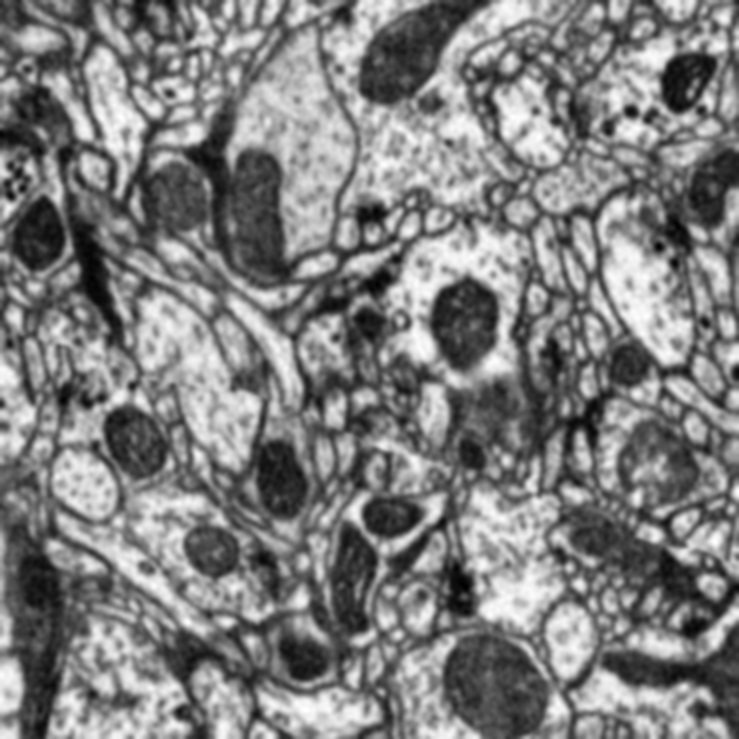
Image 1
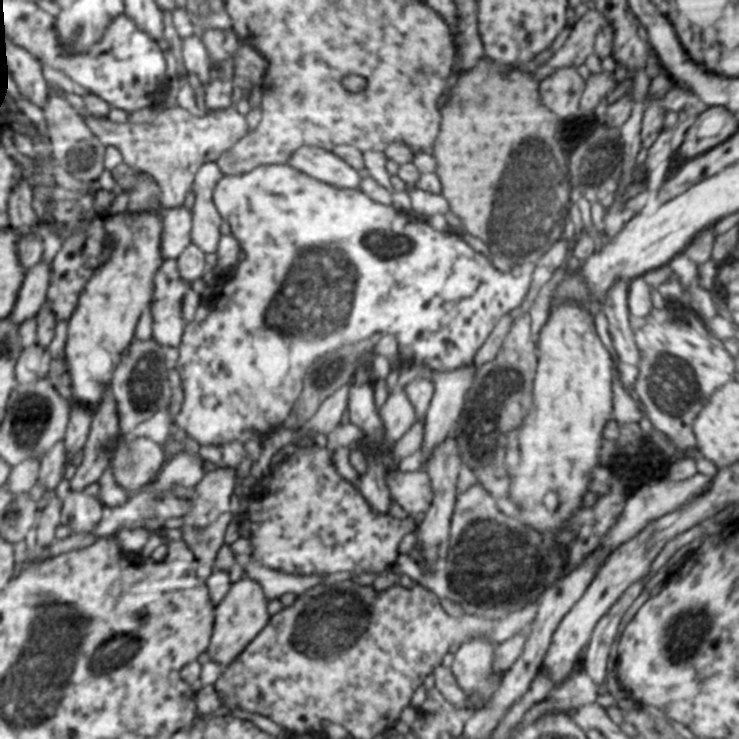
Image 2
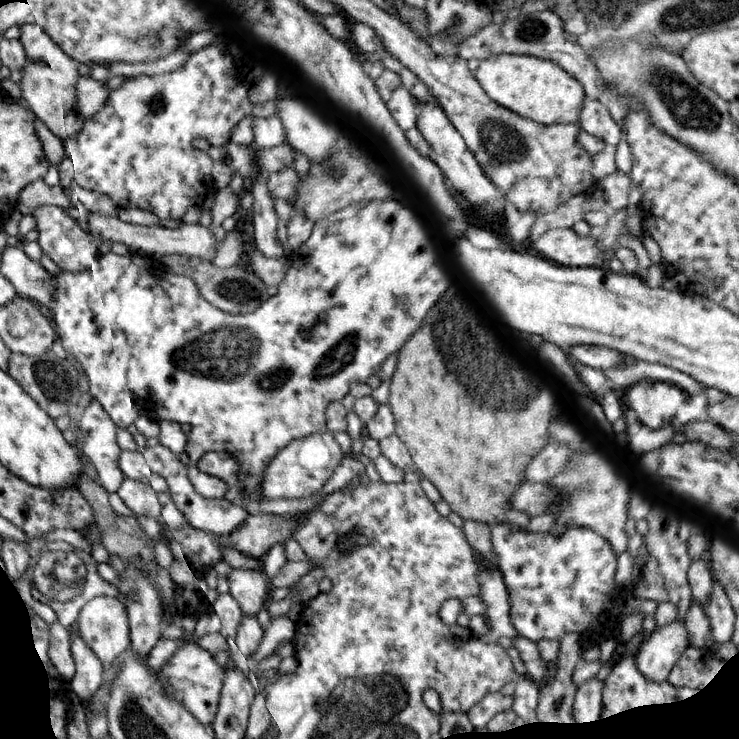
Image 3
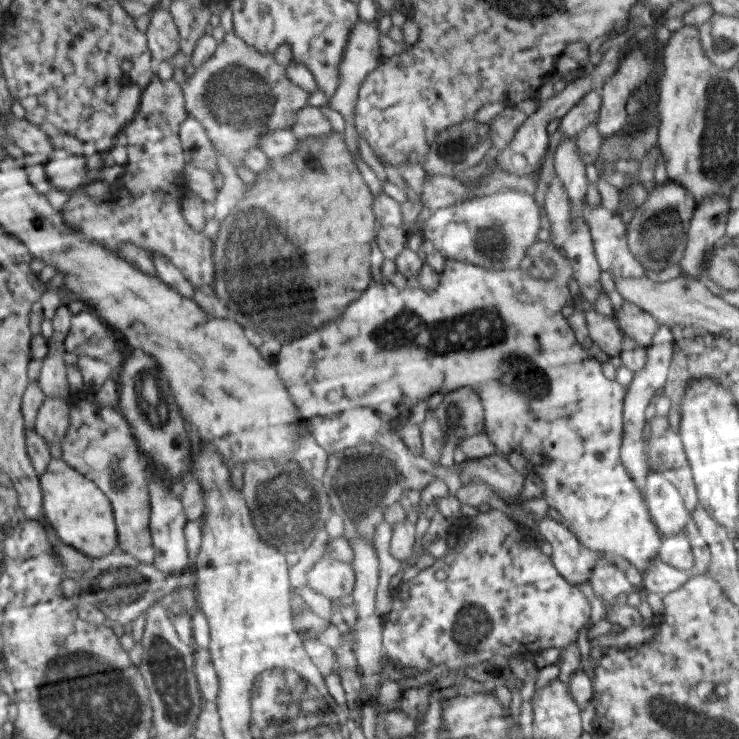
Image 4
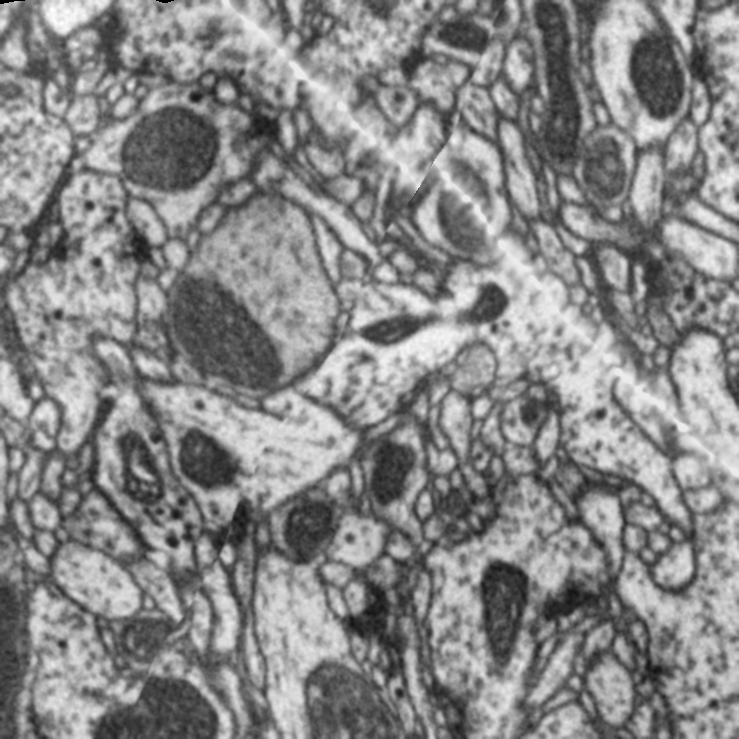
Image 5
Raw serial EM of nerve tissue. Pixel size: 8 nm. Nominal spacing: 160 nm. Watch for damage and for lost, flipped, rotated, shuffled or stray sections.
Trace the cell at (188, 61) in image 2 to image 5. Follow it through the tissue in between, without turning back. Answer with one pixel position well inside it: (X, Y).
(523, 194)

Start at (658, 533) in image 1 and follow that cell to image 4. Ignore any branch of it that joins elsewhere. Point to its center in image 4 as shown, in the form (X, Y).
(664, 505)

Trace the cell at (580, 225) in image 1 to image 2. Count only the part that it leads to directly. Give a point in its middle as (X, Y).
(176, 234)

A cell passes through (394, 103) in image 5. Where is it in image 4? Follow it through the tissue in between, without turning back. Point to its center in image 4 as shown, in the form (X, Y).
(504, 127)

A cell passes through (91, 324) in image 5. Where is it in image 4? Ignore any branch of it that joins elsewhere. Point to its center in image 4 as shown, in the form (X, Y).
(145, 209)

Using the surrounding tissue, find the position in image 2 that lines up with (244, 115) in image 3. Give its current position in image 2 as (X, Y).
(385, 513)

